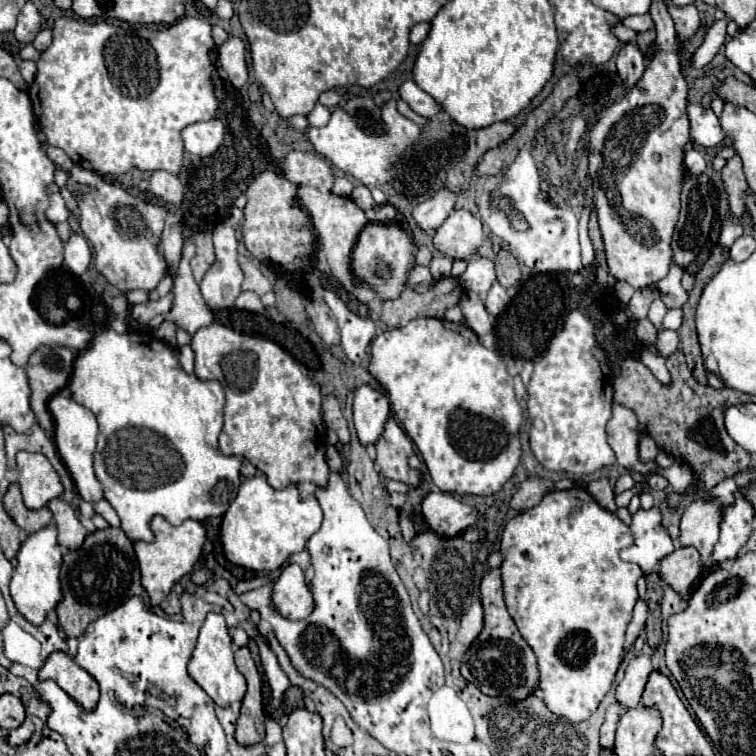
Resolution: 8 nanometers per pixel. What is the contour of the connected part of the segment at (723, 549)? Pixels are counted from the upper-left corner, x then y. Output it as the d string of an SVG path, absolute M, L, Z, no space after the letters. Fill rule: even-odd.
M736 494L732 504L722 506L722 522L720 522L720 538L712 550L712 560L716 564L736 558L738 550L746 544L754 522L754 508L742 496Z

